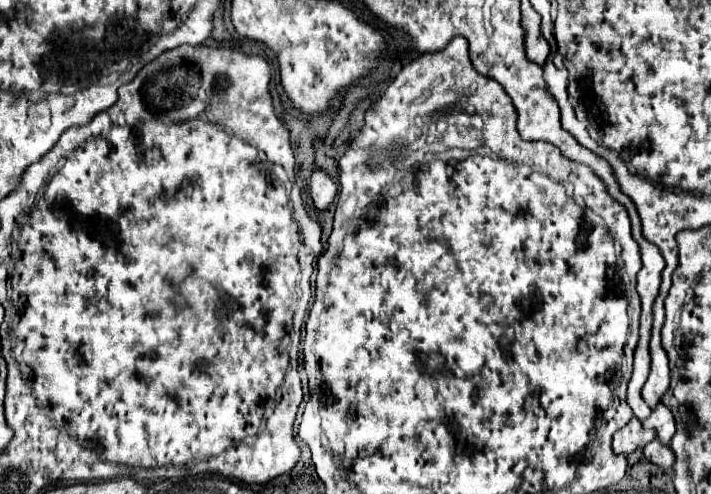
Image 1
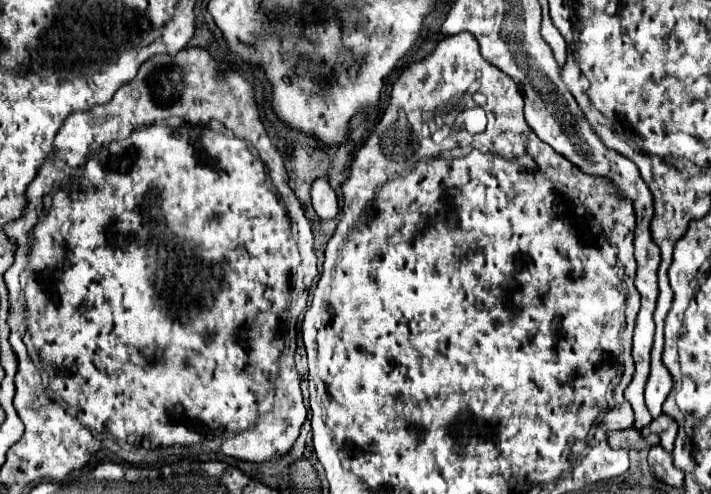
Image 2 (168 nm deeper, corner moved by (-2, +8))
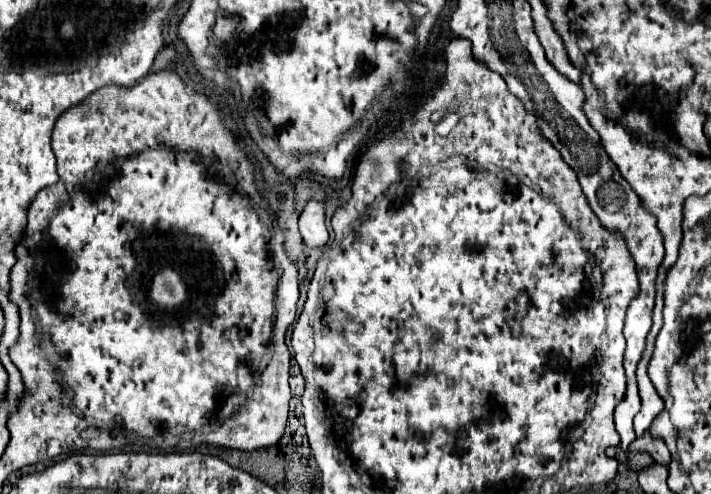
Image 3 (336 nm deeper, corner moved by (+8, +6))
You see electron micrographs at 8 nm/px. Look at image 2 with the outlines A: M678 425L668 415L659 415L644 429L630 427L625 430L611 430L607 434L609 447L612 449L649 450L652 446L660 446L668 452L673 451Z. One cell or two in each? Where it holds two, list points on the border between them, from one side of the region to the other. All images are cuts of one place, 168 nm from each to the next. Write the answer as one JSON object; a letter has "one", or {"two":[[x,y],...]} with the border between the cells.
{"A":{"two":[[641,430],[645,436],[655,433],[659,437],[659,443]]}}

